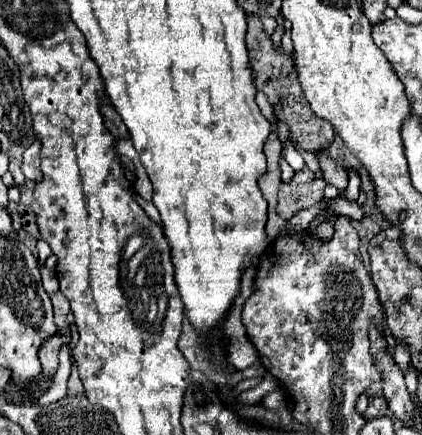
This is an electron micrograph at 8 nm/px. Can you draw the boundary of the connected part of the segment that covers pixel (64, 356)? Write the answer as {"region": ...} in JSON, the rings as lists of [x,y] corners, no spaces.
{"region":[[[65,344],[60,348],[59,361],[59,368],[53,377],[48,391],[38,400],[38,404],[42,406],[53,404],[68,394],[67,380],[71,373],[70,351],[68,344]]]}

